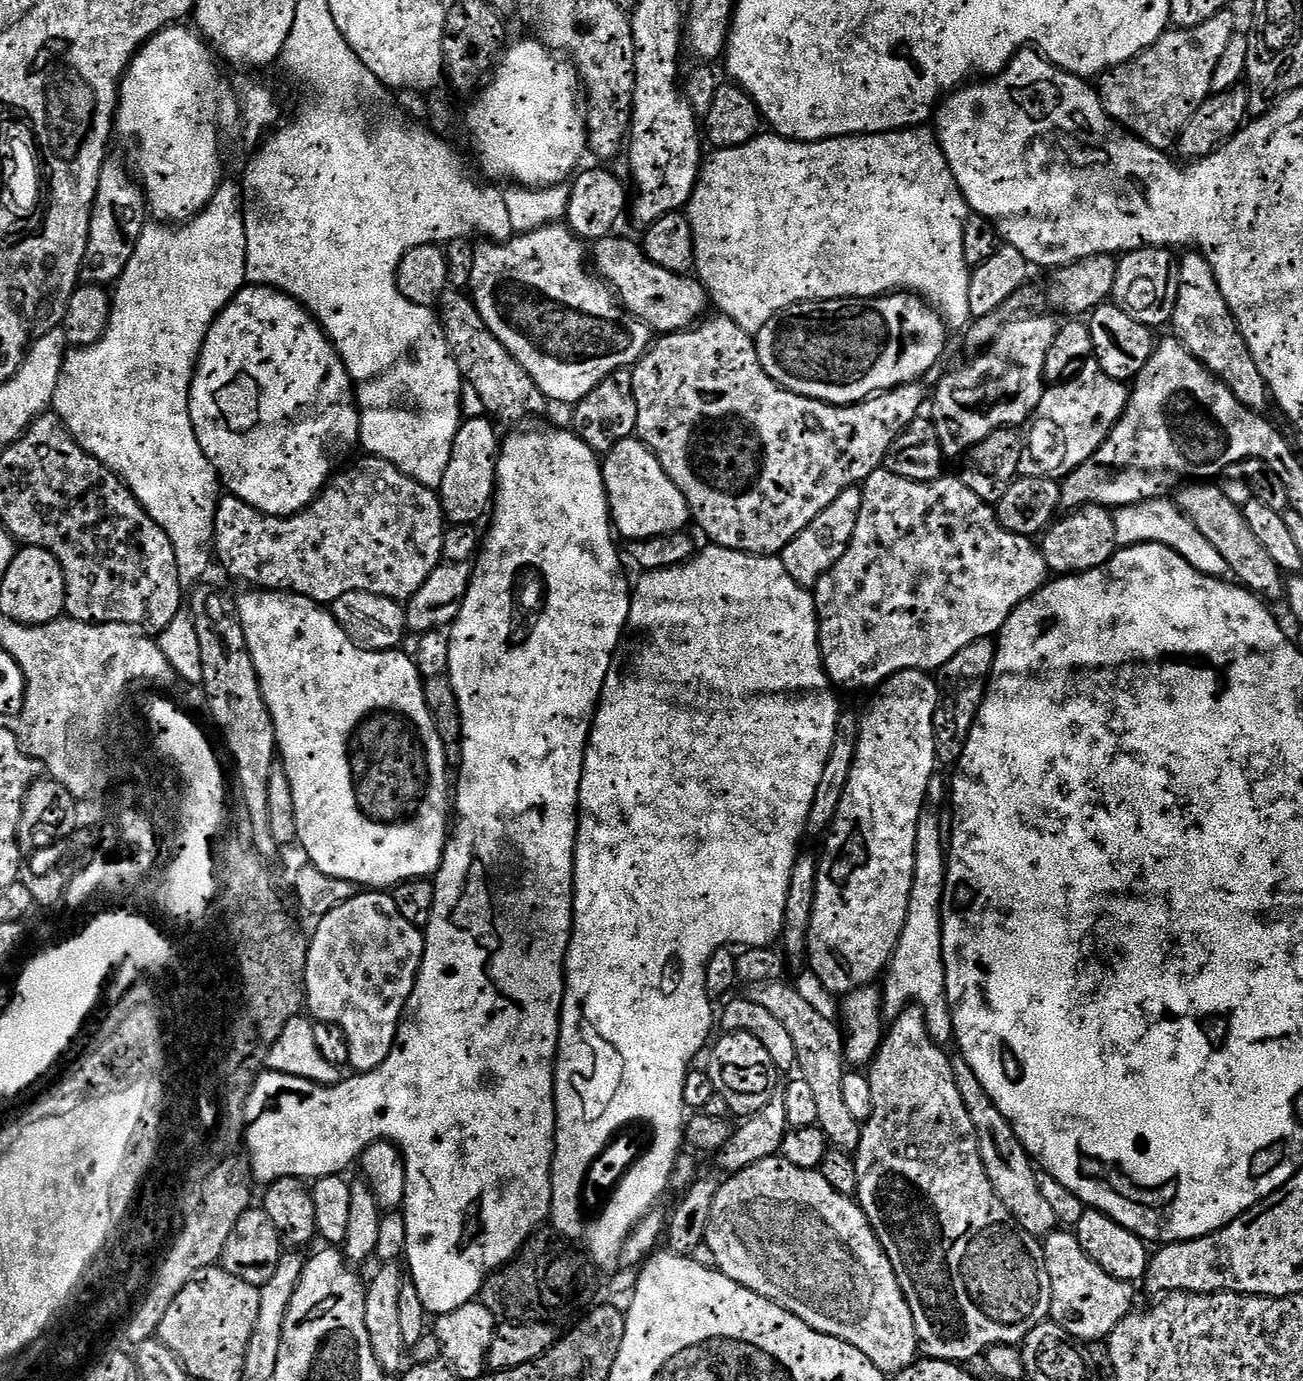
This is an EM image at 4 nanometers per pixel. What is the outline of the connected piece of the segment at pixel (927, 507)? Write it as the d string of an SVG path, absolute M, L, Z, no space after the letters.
M881 466L875 468L870 473L867 473L866 479L862 484L862 510L858 514L856 519L856 525L854 526L854 538L850 538L850 546L846 550L846 554L842 554L840 561L834 565L830 573L830 581L832 580L832 589L828 592L828 601L822 604L822 607L818 612L818 623L820 625L820 660L824 663L824 673L828 676L828 682L832 685L833 689L844 692L856 692L859 688L872 688L876 690L881 687L885 682L892 679L894 676L899 676L901 672L918 672L921 674L932 674L937 670L946 666L946 662L950 662L950 658L954 658L954 654L958 654L962 650L966 650L971 647L972 644L979 643L980 640L986 640L995 637L1003 628L1004 623L1010 618L1010 614L1015 608L1018 607L1023 600L1031 598L1038 589L1044 587L1046 581L1050 576L1050 566L1044 561L1043 551L1038 547L1035 548L1033 541L1026 536L1015 536L1010 530L1003 528L998 521L996 521L996 513L989 505L978 498L978 494L971 492L969 488L964 485L963 479L957 478L956 480L949 474L941 475L938 480L931 480L928 484L922 482L914 482L913 480L907 480L901 476L895 476L892 472L888 471L887 467Z

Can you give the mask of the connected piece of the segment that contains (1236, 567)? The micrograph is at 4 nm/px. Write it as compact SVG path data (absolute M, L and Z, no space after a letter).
M1215 483L1185 484L1188 485L1174 497L1174 503L1180 509L1180 513L1199 530L1206 542L1210 542L1210 546L1214 546L1214 550L1218 550L1218 554L1222 554L1222 558L1226 558L1231 575L1236 575L1235 579L1241 585L1247 586L1256 594L1270 591L1282 578L1281 571L1268 559L1254 534L1250 534L1250 526L1246 526L1241 505L1230 502L1230 498L1226 498L1226 494L1222 494L1222 490Z

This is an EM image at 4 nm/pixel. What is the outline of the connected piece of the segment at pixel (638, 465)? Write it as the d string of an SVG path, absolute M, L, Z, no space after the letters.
M639 438L618 442L602 460L604 488L608 491L608 510L615 531L625 536L625 541L653 540L656 536L680 534L690 524L688 503L670 482L666 470L658 462L656 453L650 451Z

